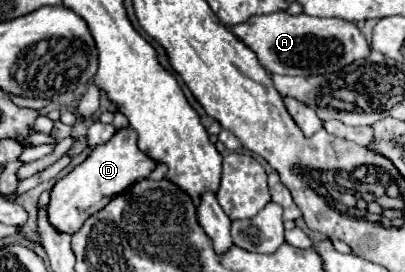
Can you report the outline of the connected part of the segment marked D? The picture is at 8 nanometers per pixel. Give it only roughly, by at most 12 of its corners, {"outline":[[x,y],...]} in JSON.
{"outline":[[120,129],[50,191],[48,221],[84,221],[156,167]]}

